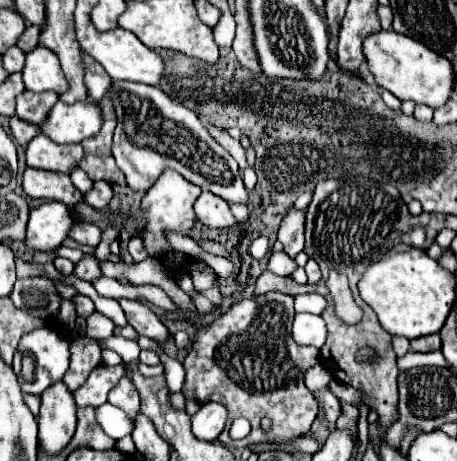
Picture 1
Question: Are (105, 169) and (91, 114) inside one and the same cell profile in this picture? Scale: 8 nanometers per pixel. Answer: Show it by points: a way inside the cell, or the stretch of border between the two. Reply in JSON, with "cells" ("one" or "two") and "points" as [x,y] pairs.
{"cells":"two","points":[[81,144],[81,141],[94,137],[101,130],[103,118],[101,108],[96,104],[96,102]]}

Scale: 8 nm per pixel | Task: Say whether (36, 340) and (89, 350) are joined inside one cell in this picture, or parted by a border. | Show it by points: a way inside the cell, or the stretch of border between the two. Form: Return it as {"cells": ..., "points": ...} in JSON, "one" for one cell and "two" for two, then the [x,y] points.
{"cells":"two","points":[[62,382],[65,373],[67,373],[67,371],[69,370],[69,347],[71,339]]}

